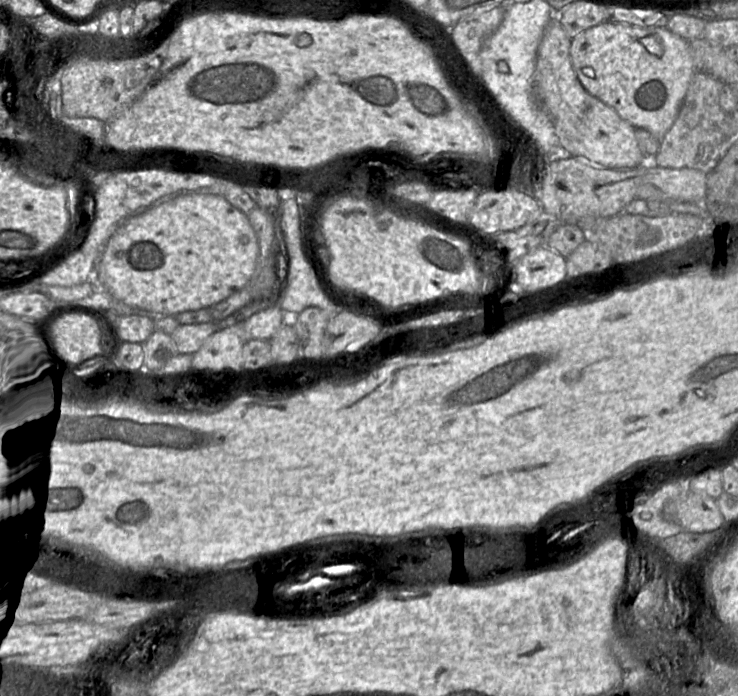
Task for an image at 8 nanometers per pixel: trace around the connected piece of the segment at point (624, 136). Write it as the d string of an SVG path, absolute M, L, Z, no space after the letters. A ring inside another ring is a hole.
M558 13L557 18L553 18L549 21L545 32L542 36L542 39L539 43L537 54L536 54L536 68L533 75L533 94L534 94L534 102L538 109L545 115L547 115L547 120L553 123L554 126L554 133L559 139L559 142L561 146L572 156L576 157L585 157L589 159L590 161L594 161L596 163L601 164L602 166L606 168L635 168L639 166L640 164L647 163L647 160L643 153L641 152L638 142L635 137L635 127L631 125L626 120L622 119L618 113L610 106L602 102L600 99L594 97L590 93L588 93L584 87L579 82L575 71L573 69L571 59L570 59L570 42L571 38L567 35L564 28L562 27L560 21L558 20Z

